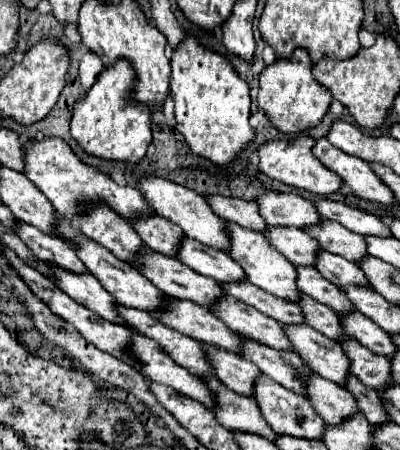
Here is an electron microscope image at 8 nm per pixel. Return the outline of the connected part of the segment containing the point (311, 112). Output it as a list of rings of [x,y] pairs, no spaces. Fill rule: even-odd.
[[[296,49],[292,59],[276,59],[274,65],[266,67],[260,75],[258,109],[266,113],[272,127],[286,135],[302,133],[306,129],[316,127],[326,115],[330,103],[332,95],[312,77],[312,61],[304,49]]]

